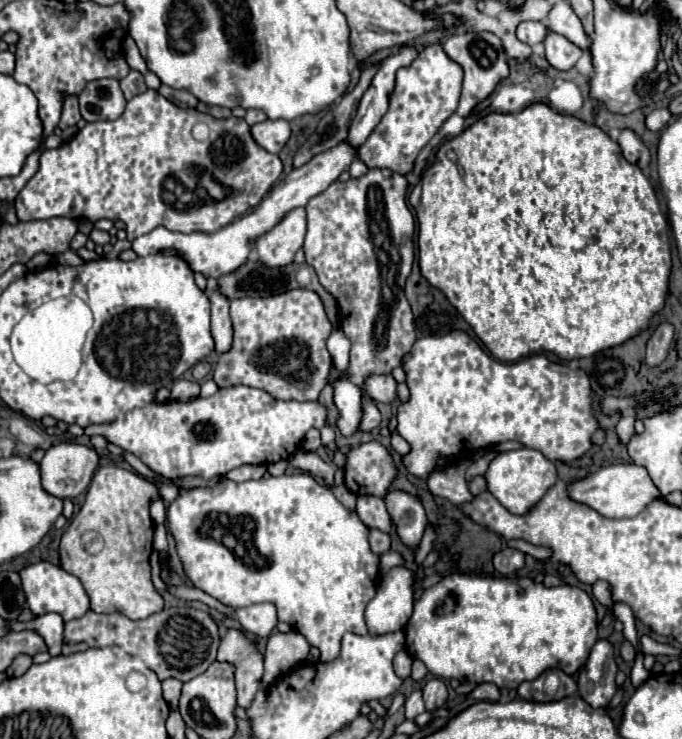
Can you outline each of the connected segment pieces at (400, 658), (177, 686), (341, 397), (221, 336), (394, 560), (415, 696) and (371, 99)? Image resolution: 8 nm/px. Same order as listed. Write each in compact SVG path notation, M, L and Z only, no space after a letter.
M398 651L394 657L394 671L400 679L408 679L412 669L412 657L406 651Z
M166 679L166 681L162 681L162 689L164 689L164 699L168 701L168 705L172 709L176 709L180 691L182 691L182 683L178 679Z
M336 381L334 387L334 403L340 411L338 429L342 435L352 435L358 431L362 419L362 405L360 405L360 387L352 385L350 381Z
M216 289L214 293L208 295L212 313L210 313L210 331L214 337L214 351L216 353L226 353L230 351L232 345L232 323L228 315L228 305L230 301Z
M388 551L388 553L384 553L382 559L380 559L380 573L386 573L386 571L390 571L392 567L398 567L398 565L404 565L402 555L396 553L396 551Z
M414 691L408 701L406 701L406 719L414 719L418 711L424 711L424 701L422 701L422 691Z
M402 47L396 55L392 55L380 63L378 73L374 75L370 87L362 95L360 105L358 105L358 113L356 113L356 117L348 129L346 143L350 147L354 147L354 149L362 147L362 143L374 131L374 127L378 125L378 121L382 119L382 115L388 109L388 97L394 89L396 71L400 67L410 65L416 55L418 55L416 47Z

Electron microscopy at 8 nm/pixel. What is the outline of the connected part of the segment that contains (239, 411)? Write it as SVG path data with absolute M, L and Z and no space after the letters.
M244 385L218 389L212 397L196 397L192 401L166 401L162 405L150 403L146 407L134 409L116 423L89 425L84 429L85 435L100 435L110 443L134 453L144 465L148 465L154 473L174 479L174 477L202 477L212 479L216 475L224 475L242 465L268 465L274 461L288 461L302 445L304 435L316 427L322 429L326 425L326 407L320 403L298 403L298 401L280 401L270 397L262 389L252 389Z

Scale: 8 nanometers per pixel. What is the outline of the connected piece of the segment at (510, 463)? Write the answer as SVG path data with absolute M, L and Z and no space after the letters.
M514 449L514 451L506 451L506 453L498 453L486 473L484 479L488 483L488 491L512 513L516 515L524 515L532 505L536 505L542 495L556 483L556 467L552 461L548 461L540 451L536 449Z

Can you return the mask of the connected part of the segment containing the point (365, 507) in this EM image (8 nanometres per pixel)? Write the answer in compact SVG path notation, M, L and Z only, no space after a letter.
M362 495L362 497L358 497L356 513L368 527L380 529L384 533L392 531L392 521L390 521L384 499L374 497L374 495Z

